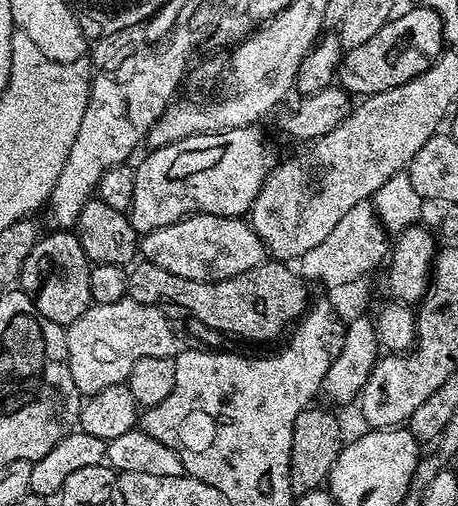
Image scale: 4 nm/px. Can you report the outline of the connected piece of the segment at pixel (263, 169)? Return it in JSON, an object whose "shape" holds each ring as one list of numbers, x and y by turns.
{"shape":[[256,125,227,129,221,133,196,133,163,145,161,149,152,149,149,154,141,165,135,166,134,199,130,210,131,223,140,235,178,223,183,217,192,217,195,213,243,218,258,199,268,174,278,164,271,147,264,142,263,131]]}

